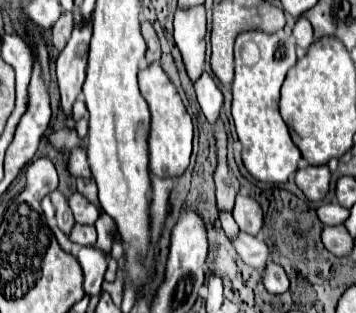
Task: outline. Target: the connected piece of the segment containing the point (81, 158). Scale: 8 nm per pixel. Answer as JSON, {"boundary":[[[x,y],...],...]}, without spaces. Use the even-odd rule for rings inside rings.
{"boundary":[[[77,146],[69,152],[69,160],[67,160],[67,170],[71,176],[75,178],[91,178],[91,170],[87,164],[87,150]]]}

